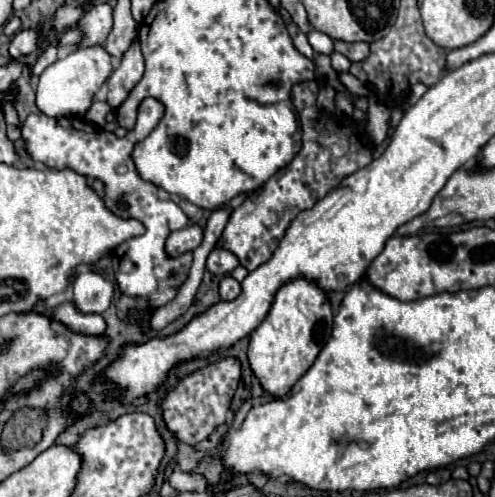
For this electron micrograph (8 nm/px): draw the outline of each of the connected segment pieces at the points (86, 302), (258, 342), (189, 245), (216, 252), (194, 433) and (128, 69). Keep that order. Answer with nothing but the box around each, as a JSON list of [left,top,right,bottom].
[[74,271,114,313],[248,279,332,397],[166,225,204,257],[206,249,238,275],[162,357,240,445],[108,41,144,109]]

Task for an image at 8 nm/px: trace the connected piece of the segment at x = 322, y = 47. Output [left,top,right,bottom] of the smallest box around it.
[306,31,334,55]

